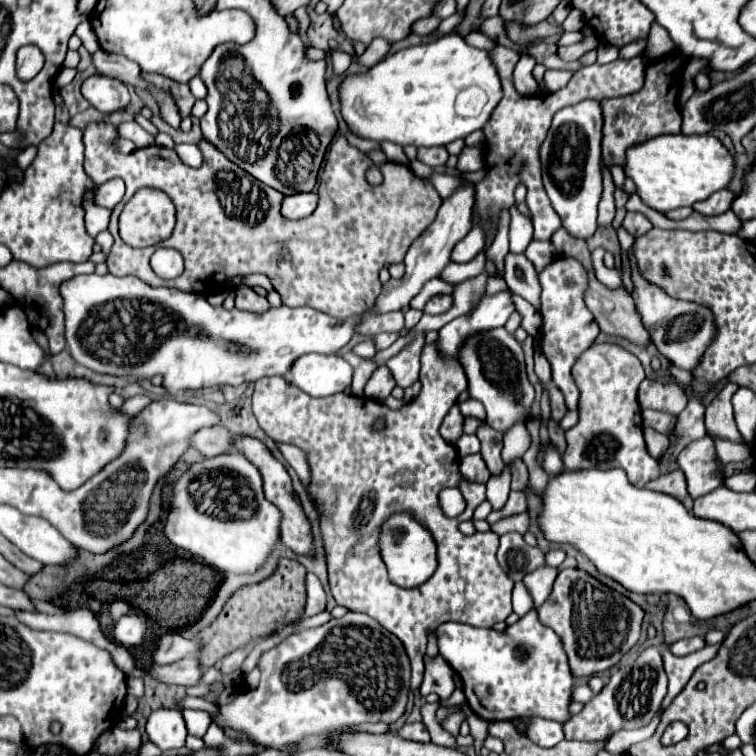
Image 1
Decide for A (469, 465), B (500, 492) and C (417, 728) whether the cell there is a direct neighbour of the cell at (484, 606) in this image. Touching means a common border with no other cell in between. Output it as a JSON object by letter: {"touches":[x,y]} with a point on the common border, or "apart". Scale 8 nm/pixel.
{"A":{"touches":[466,479]},"B":{"touches":[485,492]},"C":"apart"}

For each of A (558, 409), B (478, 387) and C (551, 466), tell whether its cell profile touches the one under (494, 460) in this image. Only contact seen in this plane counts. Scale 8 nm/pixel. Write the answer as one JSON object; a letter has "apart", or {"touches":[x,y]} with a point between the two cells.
{"A":"apart","B":{"touches":[492,427]},"C":"apart"}

